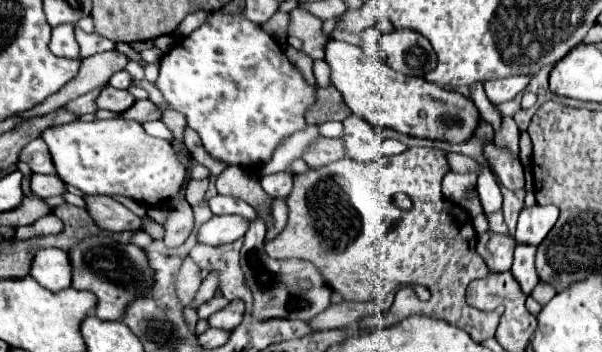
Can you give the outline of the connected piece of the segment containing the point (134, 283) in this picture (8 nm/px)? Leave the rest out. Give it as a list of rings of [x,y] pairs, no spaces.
[[[86,236],[84,240],[80,240],[80,244],[76,244],[68,250],[68,256],[70,256],[70,264],[72,264],[72,288],[88,290],[88,292],[96,294],[98,302],[94,308],[94,314],[100,320],[120,320],[120,316],[124,316],[126,306],[136,296],[146,294],[148,288],[152,286],[152,270],[148,266],[146,254],[142,248],[138,248],[134,244],[118,244],[110,236]]]

